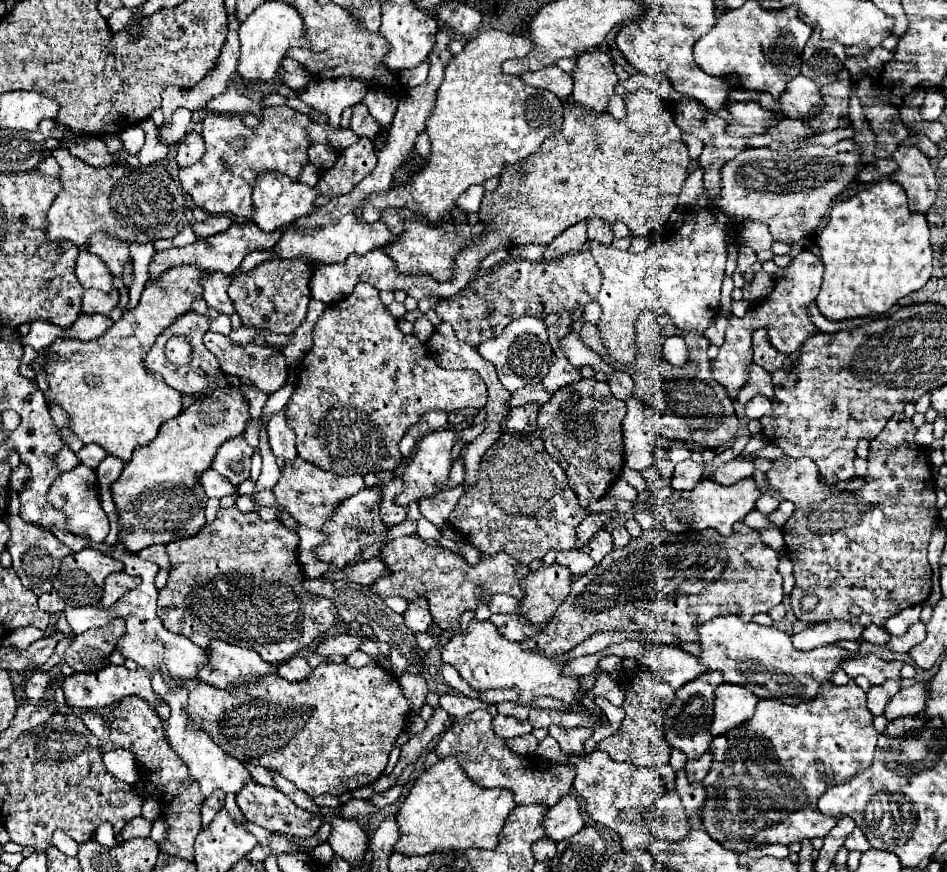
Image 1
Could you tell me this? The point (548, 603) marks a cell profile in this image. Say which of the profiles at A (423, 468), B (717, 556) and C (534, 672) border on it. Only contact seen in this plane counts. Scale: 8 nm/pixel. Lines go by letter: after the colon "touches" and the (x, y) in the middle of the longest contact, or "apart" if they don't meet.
A: apart
B: touches (562, 602)
C: apart

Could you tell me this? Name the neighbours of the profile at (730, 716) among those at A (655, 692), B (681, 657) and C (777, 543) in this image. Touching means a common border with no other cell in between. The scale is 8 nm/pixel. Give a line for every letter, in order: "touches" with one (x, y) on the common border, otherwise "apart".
A: apart
B: apart
C: apart

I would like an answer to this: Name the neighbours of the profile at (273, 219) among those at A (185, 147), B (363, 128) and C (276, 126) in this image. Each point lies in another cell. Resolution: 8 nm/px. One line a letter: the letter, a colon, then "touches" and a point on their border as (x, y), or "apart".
A: apart
B: apart
C: touches (256, 180)

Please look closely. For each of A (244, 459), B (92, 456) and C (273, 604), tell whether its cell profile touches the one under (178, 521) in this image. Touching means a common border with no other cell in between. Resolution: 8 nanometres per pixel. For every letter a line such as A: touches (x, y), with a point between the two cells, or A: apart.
A: touches (220, 446)
B: apart
C: touches (187, 536)

